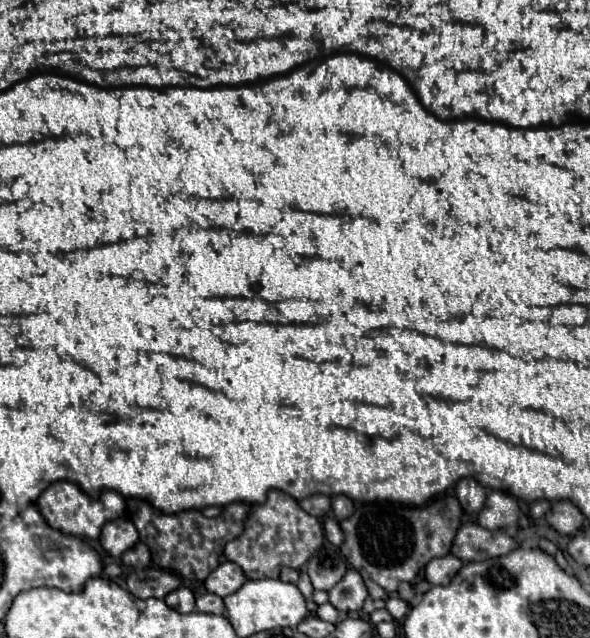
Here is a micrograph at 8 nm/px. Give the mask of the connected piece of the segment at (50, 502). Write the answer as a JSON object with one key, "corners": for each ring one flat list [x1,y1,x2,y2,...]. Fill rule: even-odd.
{"corners":[[67,480,51,484,39,496,37,506,39,506,43,518,53,528,57,528,57,530,61,530,65,534,73,534,73,536,89,538,89,540,99,538,99,532,101,532,103,524,107,524,109,520,115,520,115,518,123,516,123,512,125,512,125,500,123,500,121,494,117,494,117,492,101,492,99,498,91,498,77,484,67,482]]}

